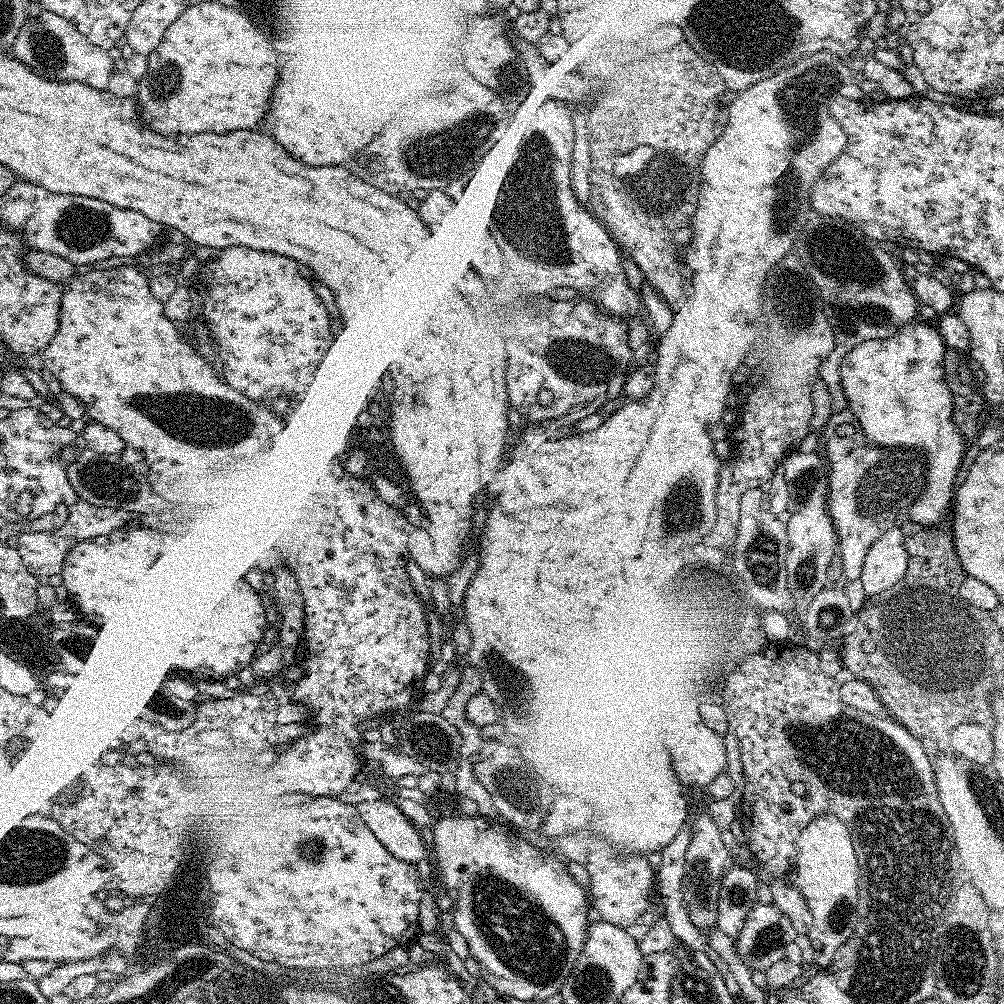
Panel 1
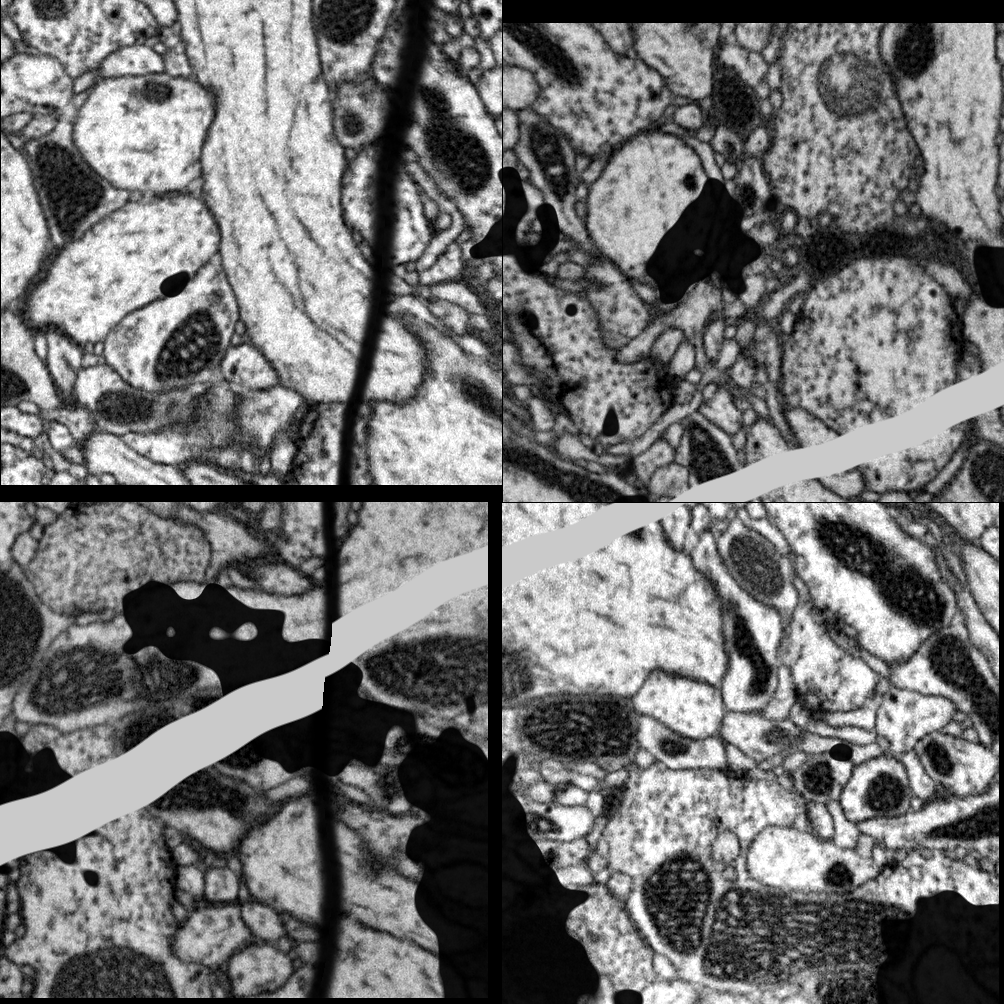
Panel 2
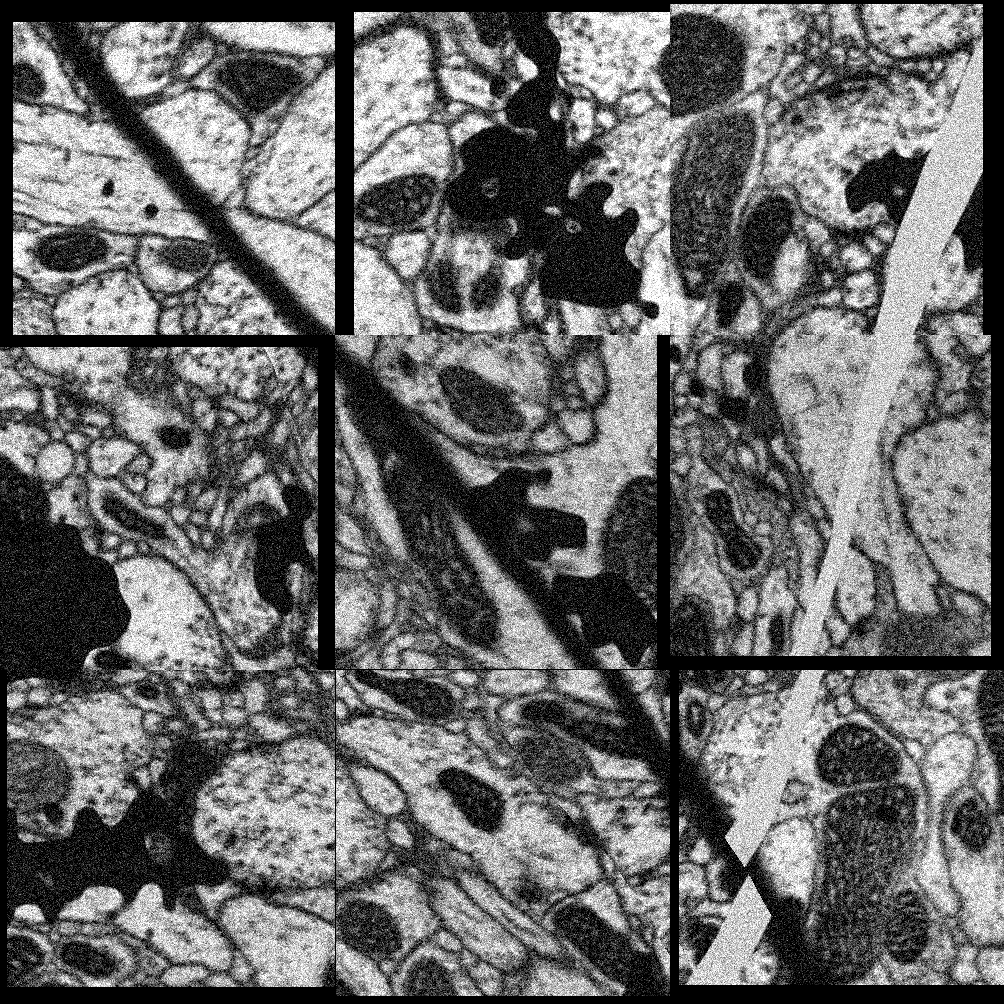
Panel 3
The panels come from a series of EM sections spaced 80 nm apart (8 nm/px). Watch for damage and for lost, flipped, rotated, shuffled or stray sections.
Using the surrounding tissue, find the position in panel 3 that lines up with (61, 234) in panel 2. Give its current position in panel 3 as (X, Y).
(316, 75)

